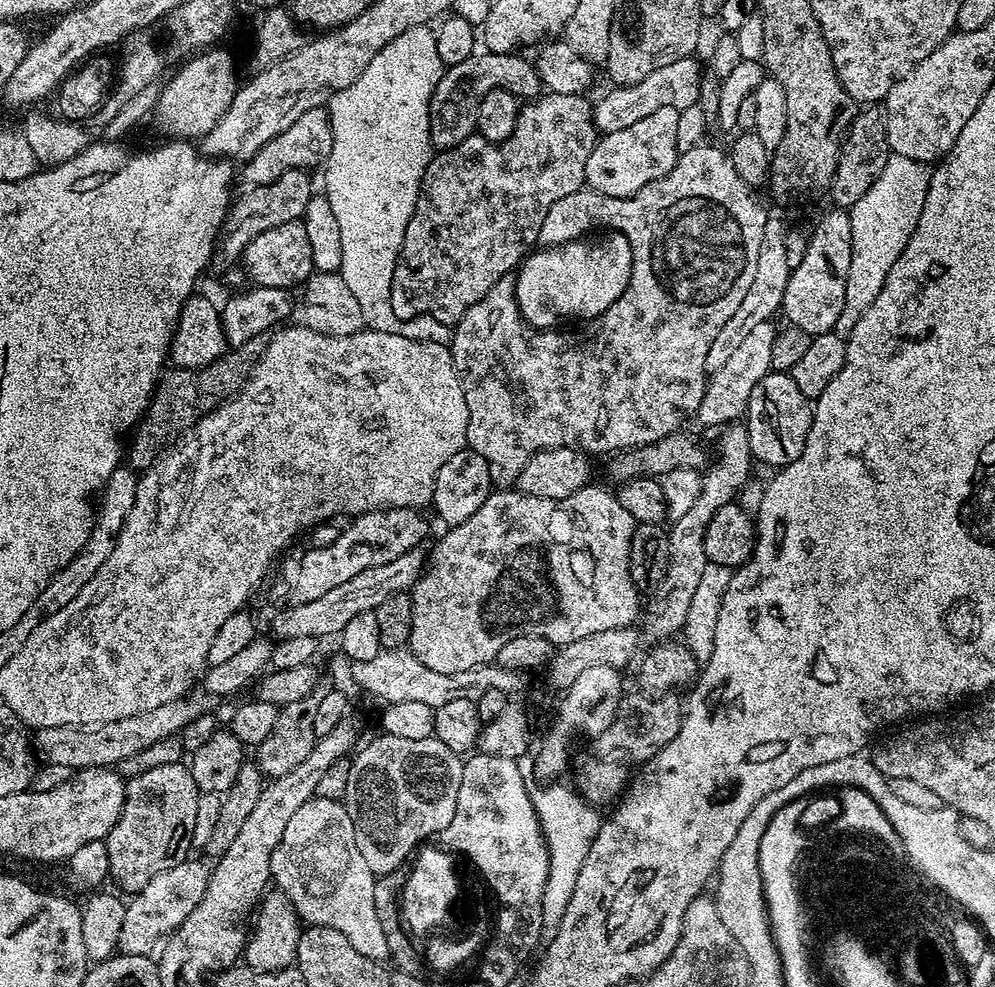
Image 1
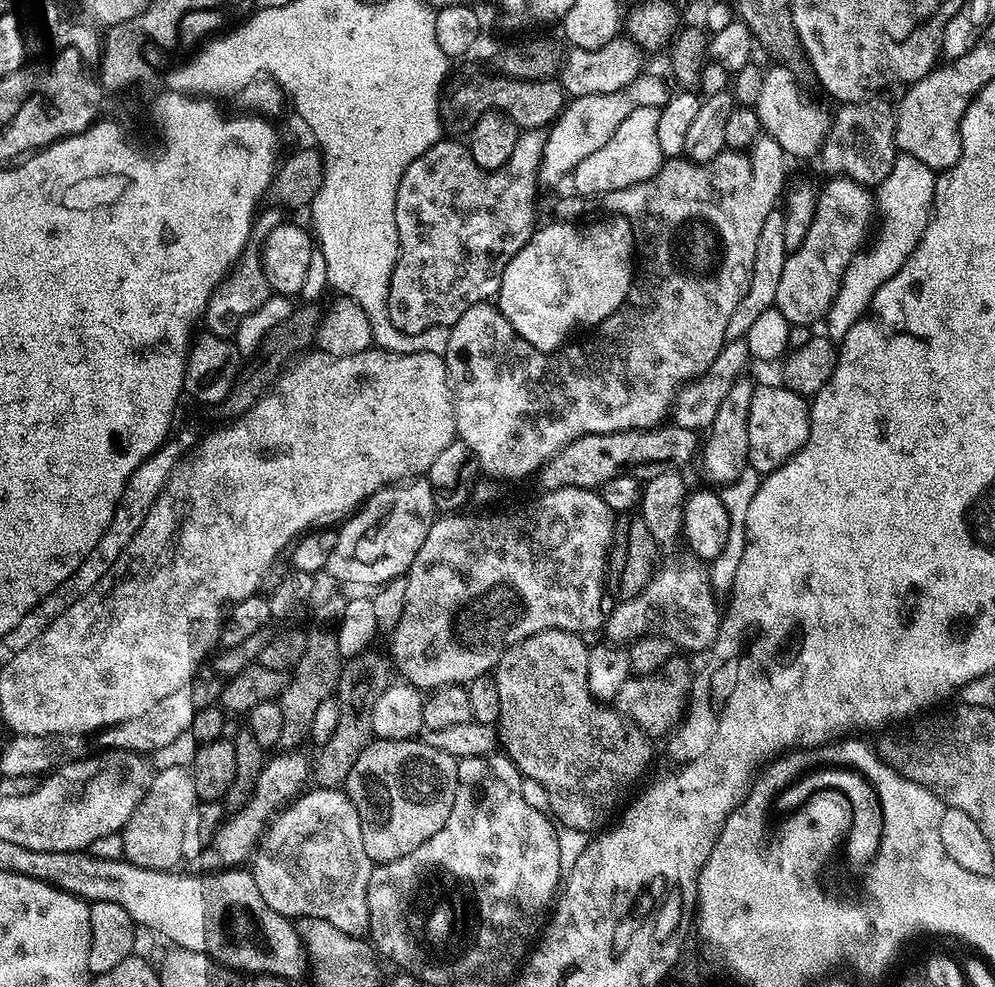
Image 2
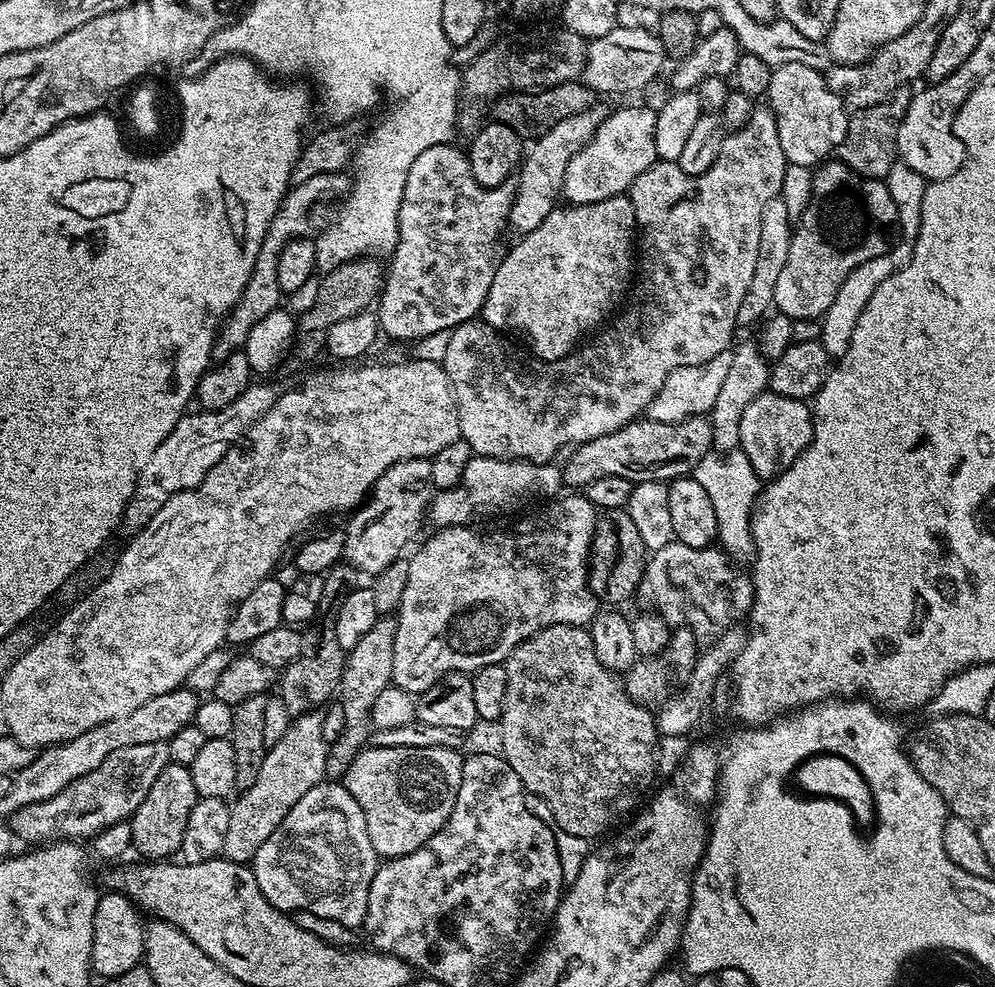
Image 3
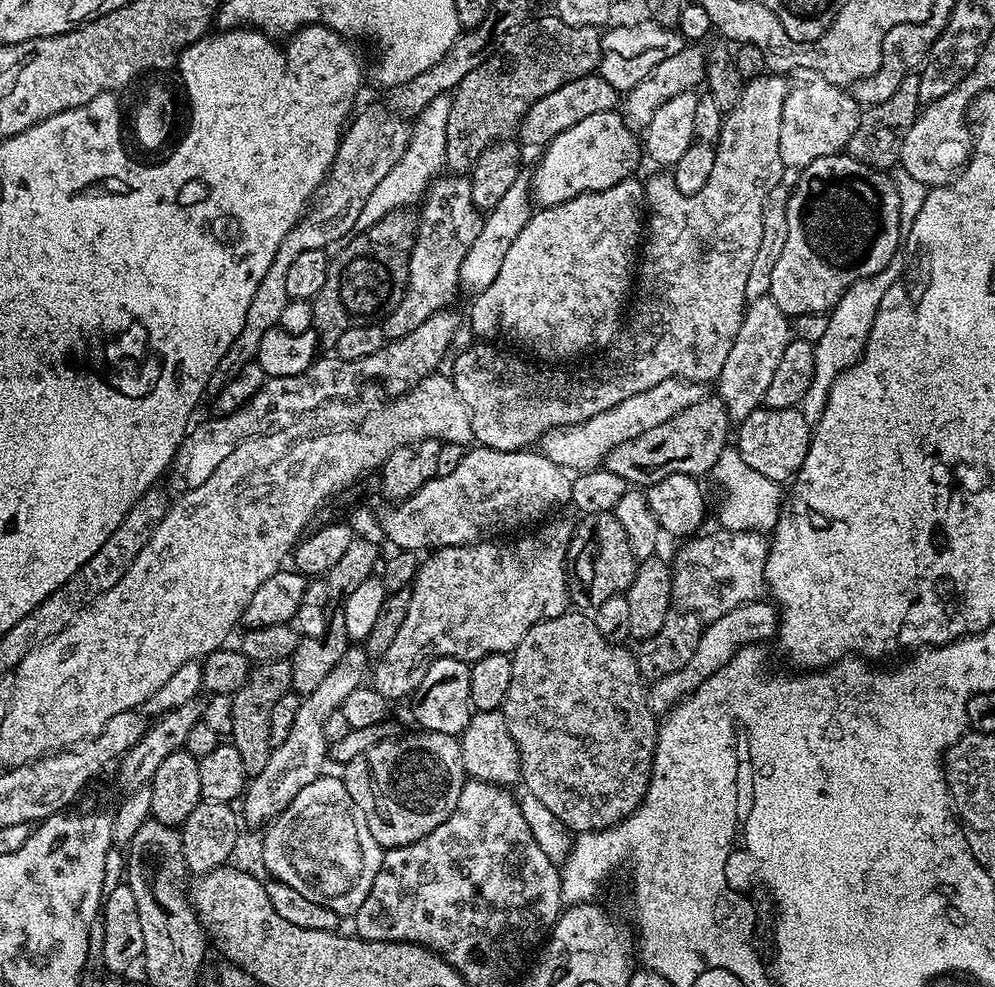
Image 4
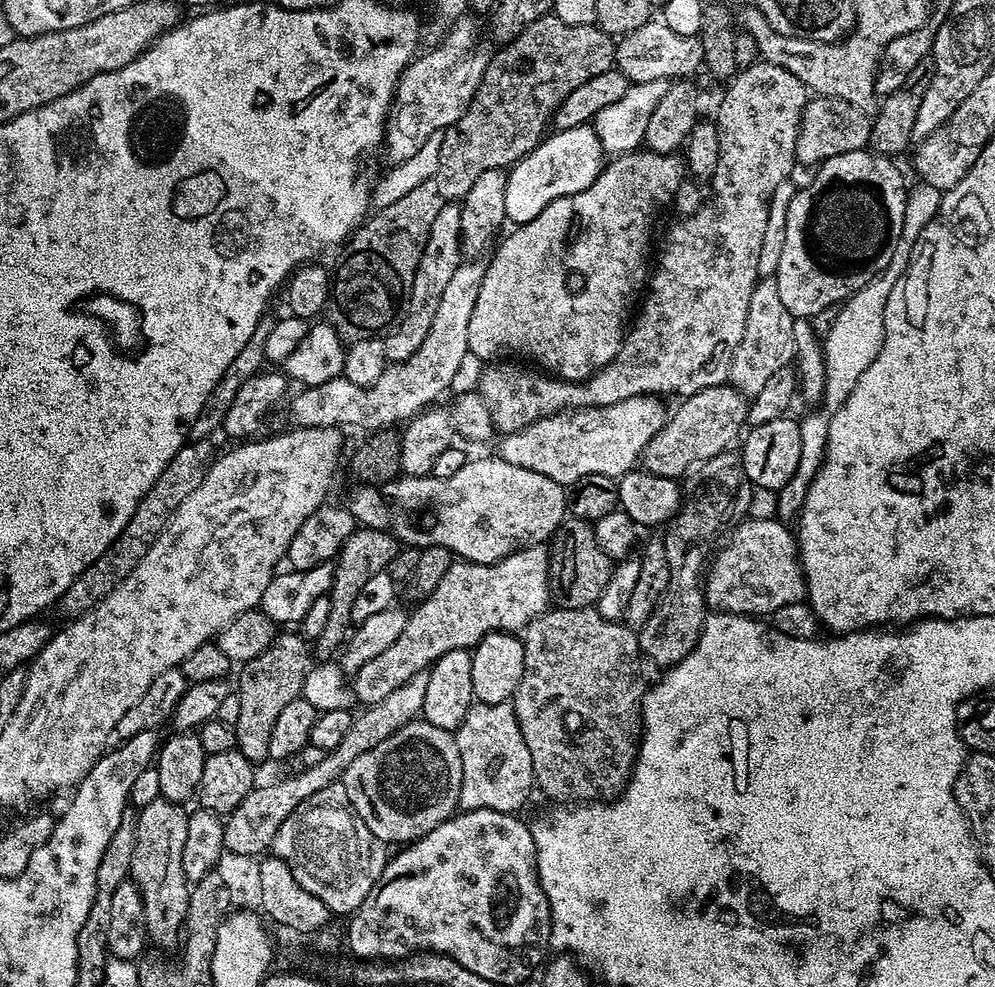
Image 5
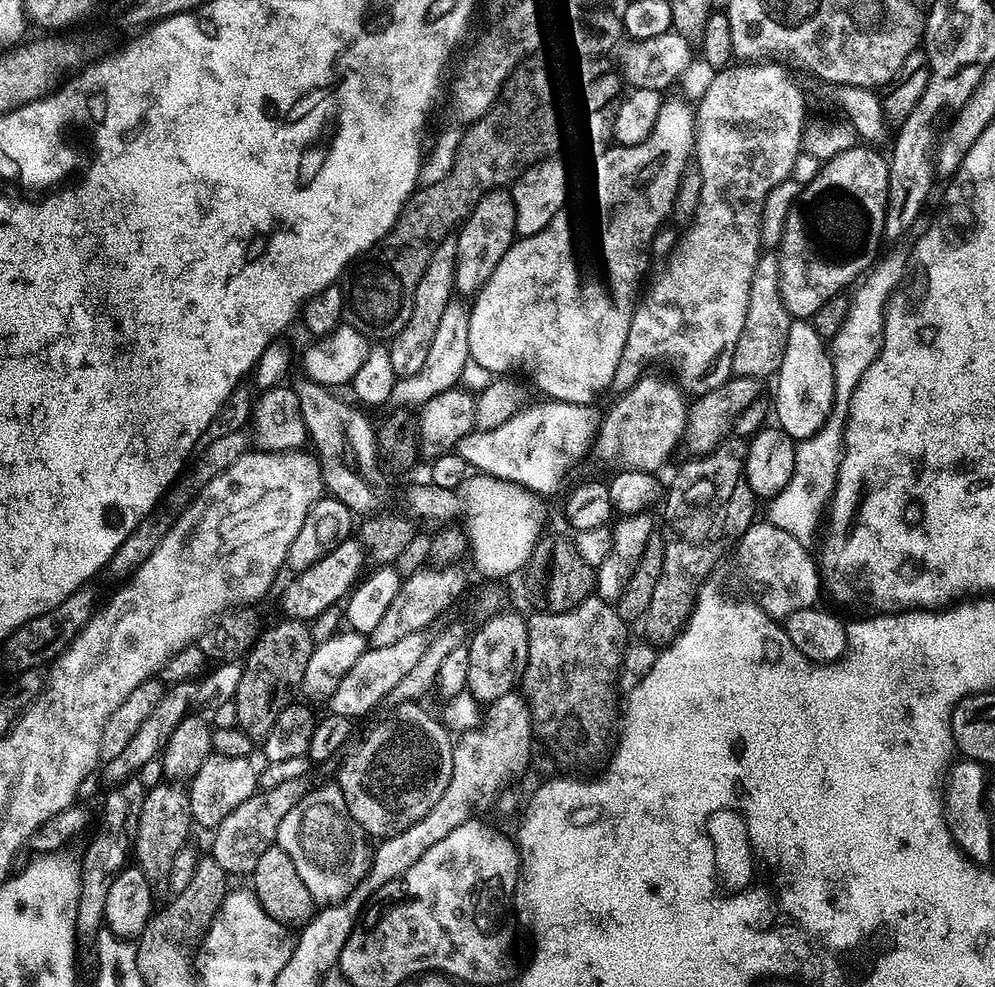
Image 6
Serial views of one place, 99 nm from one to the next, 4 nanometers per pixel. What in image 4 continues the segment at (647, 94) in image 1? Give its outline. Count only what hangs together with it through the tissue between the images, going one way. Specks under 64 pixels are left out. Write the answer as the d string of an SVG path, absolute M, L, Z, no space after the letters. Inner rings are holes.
M521 174L518 178L514 178L514 186L510 186L510 190L506 190L502 202L498 202L498 206L491 208L483 217L474 242L470 242L468 252L462 258L460 286L465 293L484 292L486 286L490 286L490 282L494 282L494 278L498 278L498 270L502 270L502 262L506 259L510 246L514 246L514 238L518 238L518 234L522 234L526 222L530 222L533 211L534 204L530 199L530 180L529 177L527 180L527 175Z

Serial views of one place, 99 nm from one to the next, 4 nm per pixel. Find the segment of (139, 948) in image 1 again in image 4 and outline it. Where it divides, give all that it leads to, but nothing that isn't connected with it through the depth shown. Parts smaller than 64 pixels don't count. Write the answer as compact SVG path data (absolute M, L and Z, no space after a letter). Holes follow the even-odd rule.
M350 646L342 658L338 658L338 666L326 674L326 678L314 690L310 690L301 699L298 715L294 720L294 727L282 746L273 748L270 754L270 762L266 762L266 770L262 774L251 777L247 781L242 793L242 820L245 825L267 825L276 819L280 813L286 811L325 771L324 764L328 760L328 743L324 737L324 726L330 718L330 714L340 711L342 702L353 690L358 690L366 680L370 672L370 657L363 647Z

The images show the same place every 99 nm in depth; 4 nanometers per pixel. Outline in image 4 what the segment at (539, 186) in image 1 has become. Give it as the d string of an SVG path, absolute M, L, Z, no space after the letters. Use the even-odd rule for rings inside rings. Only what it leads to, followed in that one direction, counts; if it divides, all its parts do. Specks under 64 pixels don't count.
M440 174L432 180L418 208L416 244L408 253L408 285L404 297L382 321L388 340L402 339L410 334L410 330L418 330L418 326L422 326L422 322L426 322L426 318L430 318L435 312L453 307L456 295L461 295L462 292L462 258L468 252L470 242L474 242L481 223L482 212L474 204L467 175Z

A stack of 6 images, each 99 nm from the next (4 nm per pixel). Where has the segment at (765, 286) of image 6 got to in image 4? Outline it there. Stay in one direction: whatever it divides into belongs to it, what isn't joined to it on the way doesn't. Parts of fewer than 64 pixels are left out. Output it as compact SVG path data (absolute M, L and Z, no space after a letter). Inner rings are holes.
M772 296L747 301L742 326L738 326L738 334L730 346L730 354L726 354L726 366L722 366L718 381L718 395L726 406L729 421L739 422L750 418L750 414L763 405L766 386L770 386L774 369L793 338L790 318L778 310Z

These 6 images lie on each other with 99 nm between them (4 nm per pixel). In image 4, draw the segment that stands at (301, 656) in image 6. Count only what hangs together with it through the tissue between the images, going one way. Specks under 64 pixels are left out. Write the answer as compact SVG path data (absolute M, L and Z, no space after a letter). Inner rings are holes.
M286 659L255 665L249 671L246 683L232 697L234 726L230 742L242 758L245 777L251 778L266 770L266 762L270 762L273 750L270 742L270 714L273 713L274 706L290 691L292 691L292 662L291 659Z

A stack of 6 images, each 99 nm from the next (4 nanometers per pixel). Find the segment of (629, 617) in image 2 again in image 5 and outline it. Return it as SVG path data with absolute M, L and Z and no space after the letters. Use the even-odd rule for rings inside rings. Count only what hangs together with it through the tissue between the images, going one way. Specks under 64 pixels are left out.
M748 518L727 537L728 545L711 557L704 578L704 598L709 609L764 618L779 607L803 601L804 570L798 540L787 523L779 519ZM721 551L721 552L720 552ZM720 552L720 553L719 553Z

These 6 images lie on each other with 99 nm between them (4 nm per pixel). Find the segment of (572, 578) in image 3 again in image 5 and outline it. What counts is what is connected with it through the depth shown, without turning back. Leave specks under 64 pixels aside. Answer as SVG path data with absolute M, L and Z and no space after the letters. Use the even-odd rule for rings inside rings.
M534 544L491 564L472 564L462 559L453 562L450 570L442 574L438 586L415 605L406 630L398 634L394 646L382 650L378 658L366 662L351 677L350 688L355 699L357 696L364 706L382 702L402 682L410 682L414 674L431 668L442 654L455 648L471 650L491 632L519 633L530 621L549 611L552 588L548 584L550 552L546 549L544 544Z

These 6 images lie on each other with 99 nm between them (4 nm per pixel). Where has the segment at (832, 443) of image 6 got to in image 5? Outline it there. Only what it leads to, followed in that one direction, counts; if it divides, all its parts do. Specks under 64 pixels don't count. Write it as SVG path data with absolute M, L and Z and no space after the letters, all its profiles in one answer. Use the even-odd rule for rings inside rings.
M923 182L907 189L908 201L906 202L906 214L902 218L902 234L898 234L898 246L894 246L894 258L886 266L886 270L879 272L874 279L866 282L856 293L848 297L840 305L838 316L828 332L823 333L822 345L825 360L825 388L822 406L813 407L812 413L805 420L799 421L800 437L802 438L802 458L798 458L798 470L794 470L794 478L786 482L784 488L779 489L777 498L776 516L781 521L792 522L799 517L800 508L804 505L804 499L808 494L808 488L812 479L818 474L821 464L824 463L824 451L830 434L830 422L832 413L840 407L846 398L850 398L850 390L862 378L866 366L878 358L878 350L882 350L884 341L884 319L886 318L886 298L890 290L902 278L906 266L912 260L912 247L922 232L940 209L941 189Z

